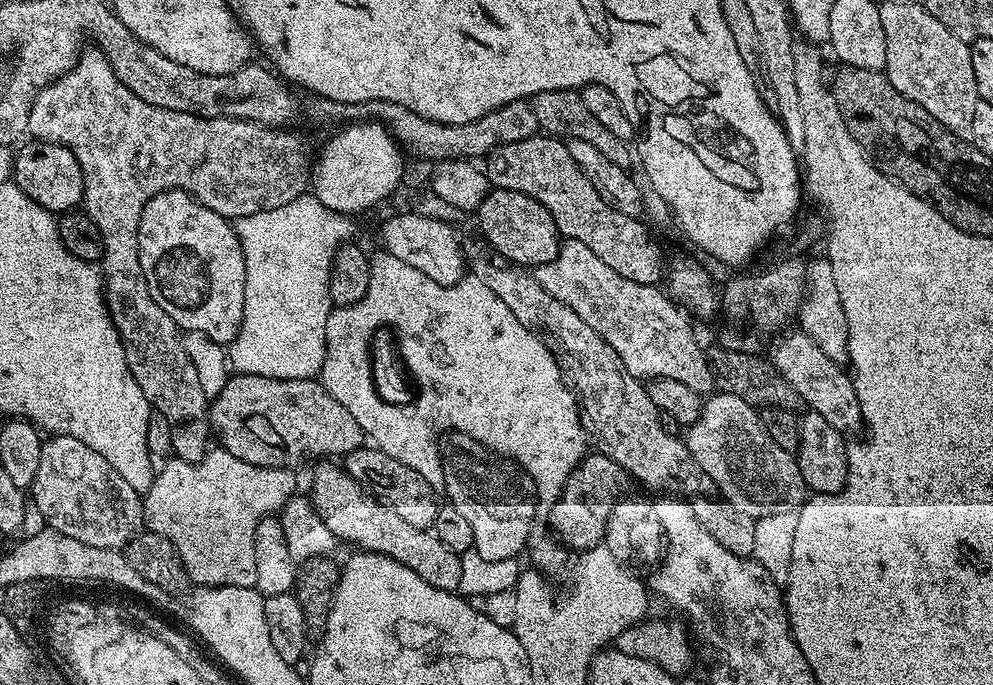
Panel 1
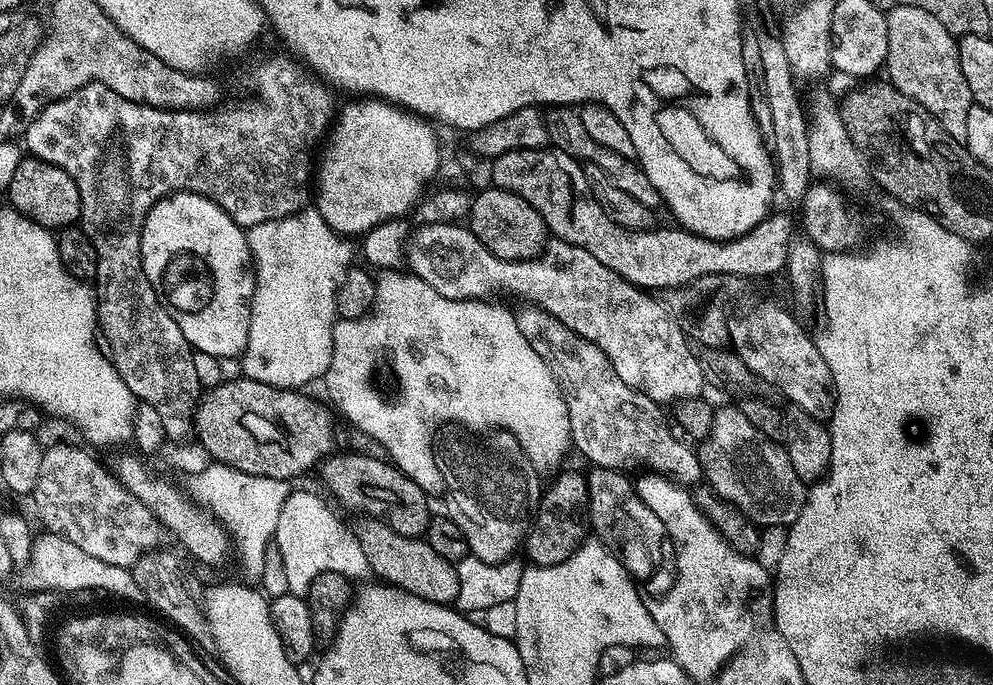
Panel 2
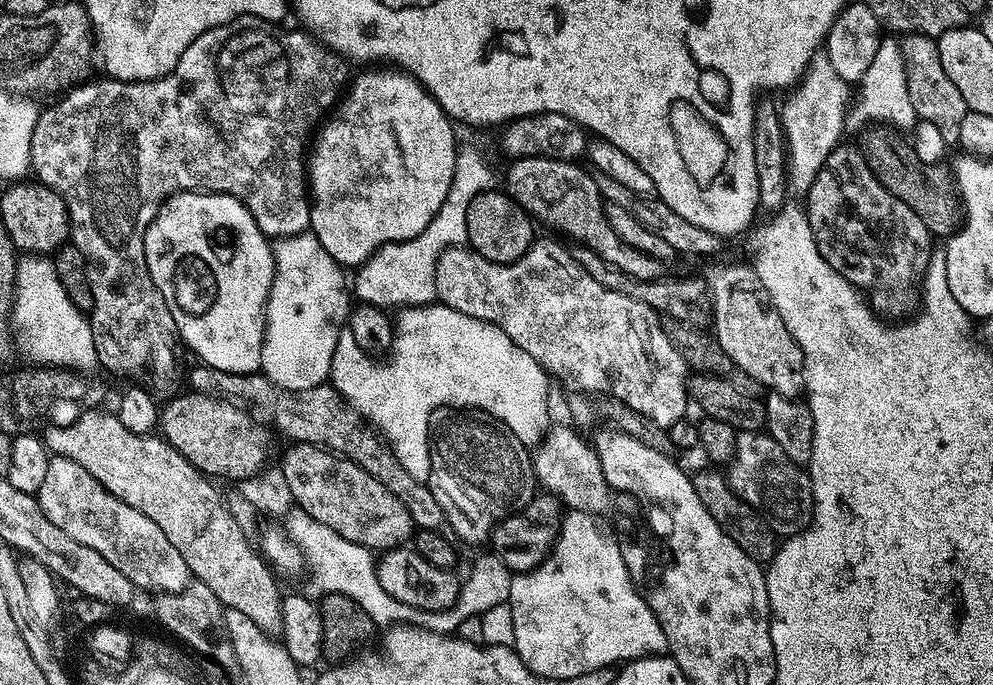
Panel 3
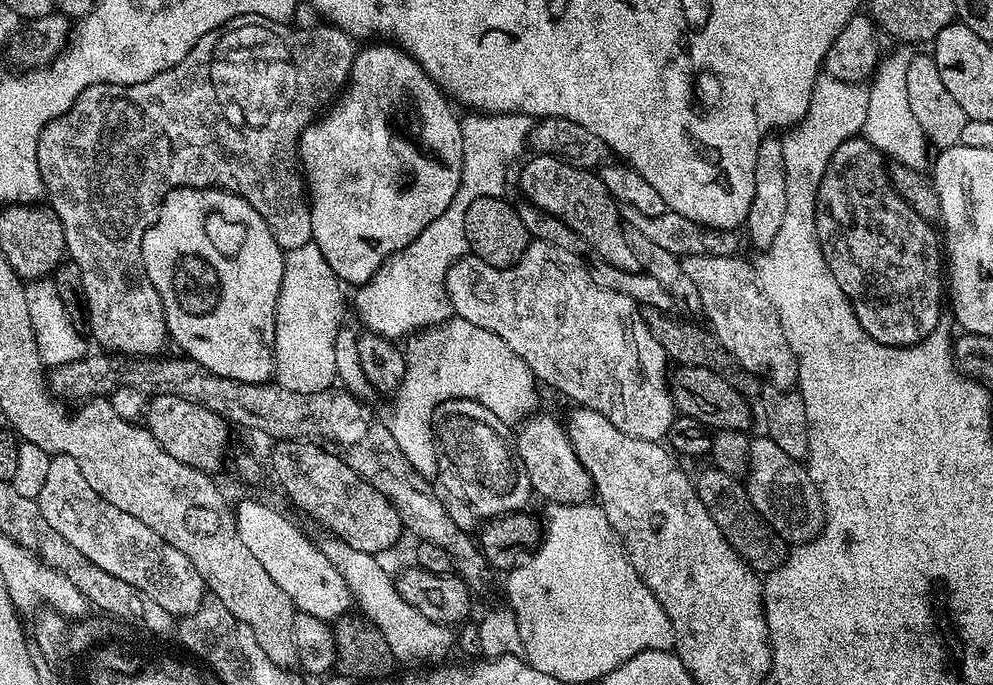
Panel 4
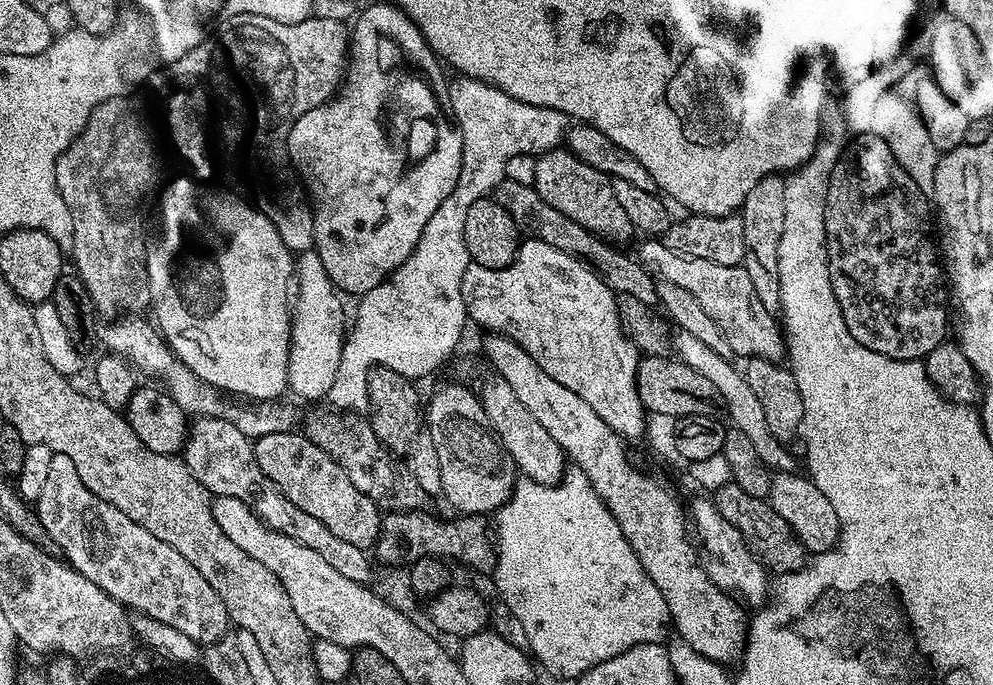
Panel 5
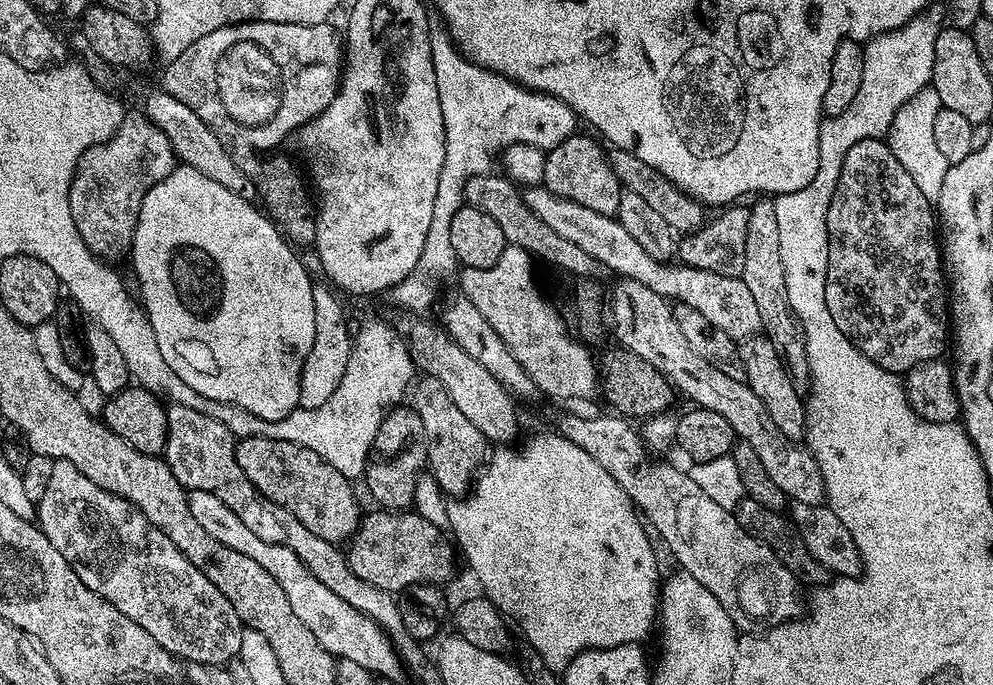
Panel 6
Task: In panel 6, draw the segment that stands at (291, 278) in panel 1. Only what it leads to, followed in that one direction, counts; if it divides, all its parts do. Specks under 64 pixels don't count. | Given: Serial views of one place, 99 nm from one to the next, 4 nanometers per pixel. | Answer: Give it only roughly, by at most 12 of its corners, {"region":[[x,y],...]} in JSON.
{"region":[[313,287],[314,346],[300,379],[299,407],[338,390],[350,362],[341,297]]}

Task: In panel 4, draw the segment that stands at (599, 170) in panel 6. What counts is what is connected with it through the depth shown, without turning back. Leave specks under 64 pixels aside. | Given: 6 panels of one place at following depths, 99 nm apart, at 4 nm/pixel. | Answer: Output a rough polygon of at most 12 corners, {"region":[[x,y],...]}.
{"region":[[556,156],[522,164],[523,199],[600,260],[641,271],[599,175]]}

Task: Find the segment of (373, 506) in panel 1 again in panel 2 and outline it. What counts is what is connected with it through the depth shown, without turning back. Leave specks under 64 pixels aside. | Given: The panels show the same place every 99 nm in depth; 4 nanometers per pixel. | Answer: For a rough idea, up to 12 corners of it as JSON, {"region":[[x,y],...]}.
{"region":[[377,520],[358,528],[377,581],[426,602],[458,598],[457,565]]}

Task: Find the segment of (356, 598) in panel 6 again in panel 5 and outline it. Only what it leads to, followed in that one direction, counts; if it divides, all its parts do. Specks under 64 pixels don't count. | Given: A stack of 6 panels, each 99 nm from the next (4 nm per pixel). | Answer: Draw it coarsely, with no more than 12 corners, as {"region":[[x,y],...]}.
{"region":[[195,417],[182,459],[213,497],[373,583],[369,553],[298,510],[262,474],[234,422]]}

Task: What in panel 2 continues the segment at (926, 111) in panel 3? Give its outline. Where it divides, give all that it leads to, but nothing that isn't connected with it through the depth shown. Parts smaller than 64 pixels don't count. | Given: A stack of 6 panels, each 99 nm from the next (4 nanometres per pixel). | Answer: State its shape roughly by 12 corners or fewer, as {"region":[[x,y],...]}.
{"region":[[918,6],[887,9],[887,79],[950,134],[972,109],[958,40]]}

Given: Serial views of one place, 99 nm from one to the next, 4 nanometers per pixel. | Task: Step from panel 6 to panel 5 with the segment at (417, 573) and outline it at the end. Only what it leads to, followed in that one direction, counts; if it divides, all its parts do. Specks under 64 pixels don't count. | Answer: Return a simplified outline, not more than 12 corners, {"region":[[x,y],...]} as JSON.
{"region":[[388,512],[375,559],[400,566],[423,556],[468,568],[494,564],[480,514],[438,520]]}

